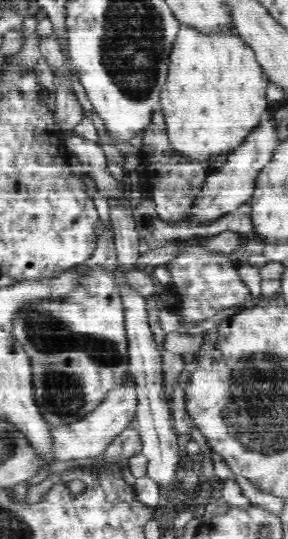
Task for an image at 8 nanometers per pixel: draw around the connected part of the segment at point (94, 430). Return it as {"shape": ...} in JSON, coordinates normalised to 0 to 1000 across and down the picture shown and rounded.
{"shape":[[[451,685],[438,696],[427,703],[434,716],[396,716],[340,750],[340,757],[299,770],[292,777],[267,785],[250,785],[236,792],[215,792],[215,796],[184,796],[188,816],[198,818],[201,853],[281,852],[295,855],[302,850],[340,846],[382,829],[389,818],[431,796],[448,794],[448,787],[465,779],[483,740],[476,731],[476,698],[462,696]]]}

